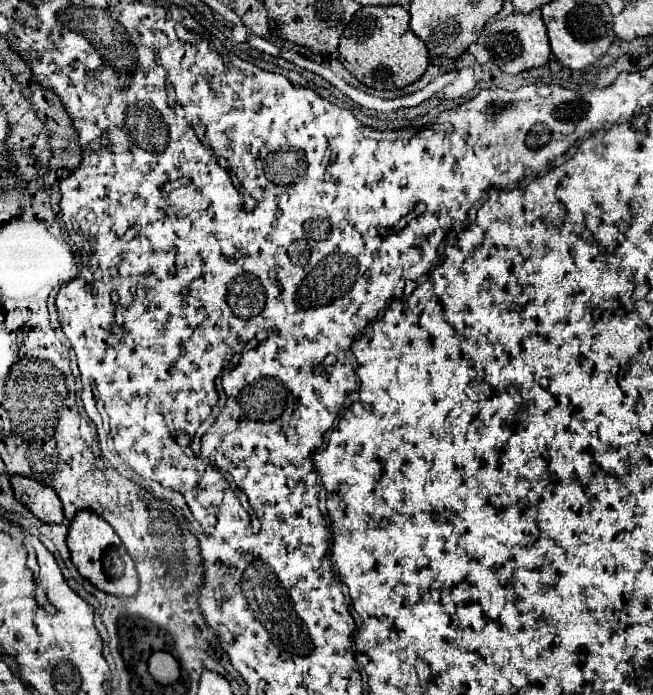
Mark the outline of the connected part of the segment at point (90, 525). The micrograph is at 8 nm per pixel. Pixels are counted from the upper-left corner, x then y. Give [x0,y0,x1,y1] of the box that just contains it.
[67,510,139,596]

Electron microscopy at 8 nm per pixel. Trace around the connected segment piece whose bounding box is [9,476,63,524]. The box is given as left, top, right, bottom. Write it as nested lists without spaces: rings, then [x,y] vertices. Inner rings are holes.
[[[11,476],[9,482],[13,486],[15,498],[21,504],[25,504],[39,520],[47,524],[63,522],[63,506],[53,488],[33,478],[21,478],[21,476]]]

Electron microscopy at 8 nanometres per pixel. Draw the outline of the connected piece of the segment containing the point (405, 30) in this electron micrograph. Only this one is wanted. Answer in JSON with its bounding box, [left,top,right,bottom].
[339,6,429,90]

